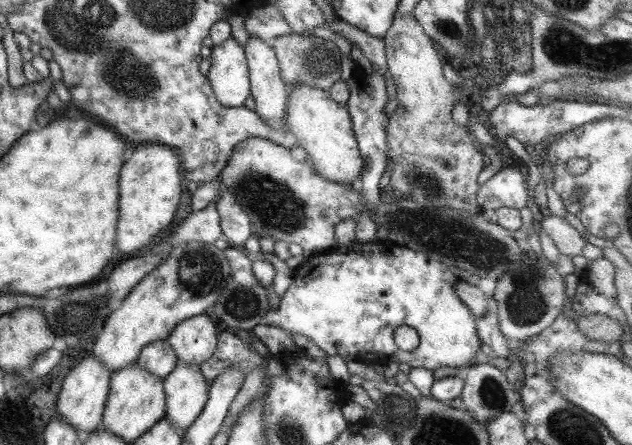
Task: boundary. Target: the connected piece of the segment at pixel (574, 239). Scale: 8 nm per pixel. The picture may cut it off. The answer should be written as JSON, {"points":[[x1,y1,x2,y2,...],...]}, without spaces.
{"points":[[545,213,538,225,539,230,544,231,552,239,559,253,567,256,581,254,585,244,584,239,564,218]]}

